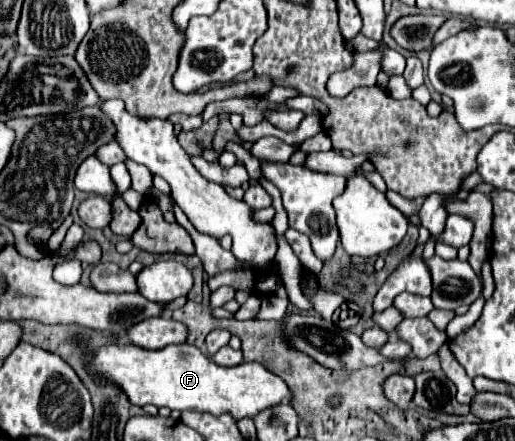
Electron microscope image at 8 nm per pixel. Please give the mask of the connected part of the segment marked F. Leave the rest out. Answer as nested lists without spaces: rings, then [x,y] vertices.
[[[109,345],[101,347],[91,359],[89,371],[93,375],[105,375],[113,379],[127,393],[133,405],[157,405],[177,411],[199,411],[211,413],[215,417],[231,413],[235,421],[243,417],[255,417],[263,409],[291,403],[291,391],[281,377],[265,371],[259,363],[239,363],[235,367],[219,367],[207,355],[203,355],[195,345],[169,345],[157,351],[147,351],[143,347]]]

